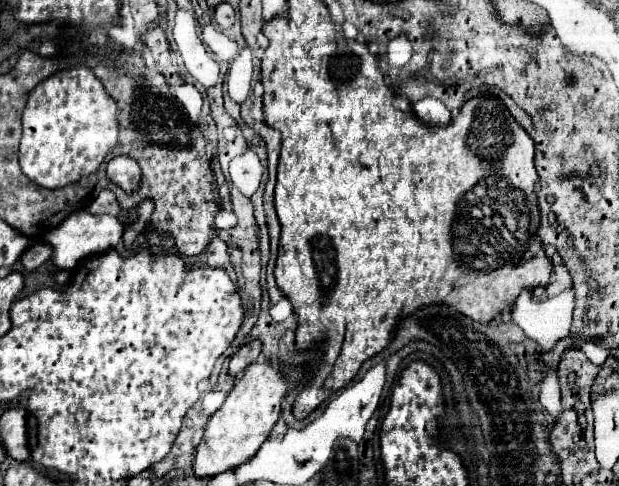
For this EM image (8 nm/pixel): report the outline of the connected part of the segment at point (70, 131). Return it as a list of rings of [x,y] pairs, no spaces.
[[[76,65],[74,69],[66,69],[54,73],[46,79],[46,83],[38,83],[30,93],[28,107],[22,115],[22,141],[20,141],[20,167],[22,173],[36,185],[44,189],[58,189],[76,183],[80,177],[98,171],[104,157],[118,145],[118,105],[106,93],[102,81],[94,75],[94,71],[86,65]]]

